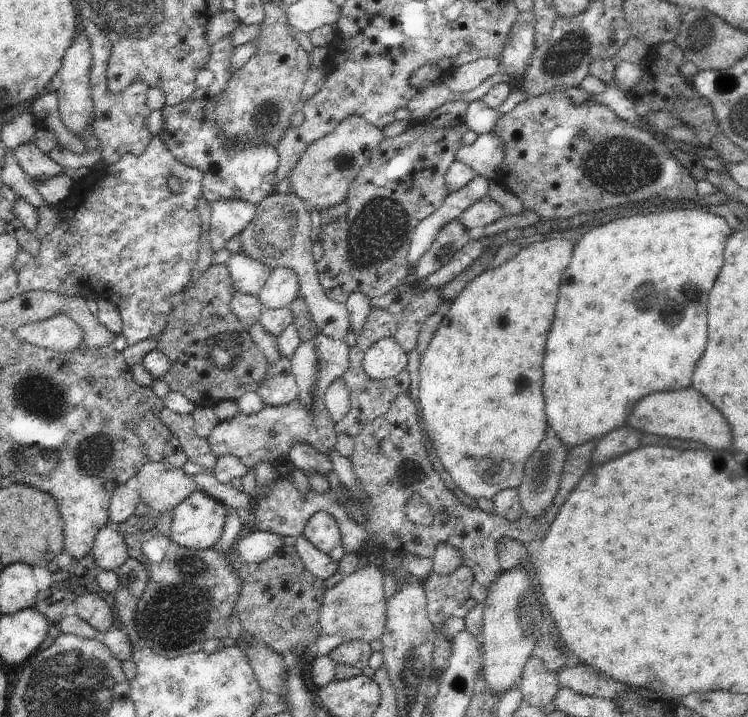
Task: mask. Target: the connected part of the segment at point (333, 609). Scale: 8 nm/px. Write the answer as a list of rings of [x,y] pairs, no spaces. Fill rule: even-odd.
[[[367,564],[344,578],[323,597],[319,613],[320,635],[309,650],[316,658],[330,655],[340,644],[355,639],[364,639],[368,643],[381,639],[385,630],[387,600],[383,596],[382,567]]]

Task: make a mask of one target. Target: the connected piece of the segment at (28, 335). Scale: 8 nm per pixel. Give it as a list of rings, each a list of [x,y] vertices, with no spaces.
[[[66,313],[56,314],[44,321],[14,326],[13,329],[24,343],[60,353],[75,351],[83,340],[82,330]]]

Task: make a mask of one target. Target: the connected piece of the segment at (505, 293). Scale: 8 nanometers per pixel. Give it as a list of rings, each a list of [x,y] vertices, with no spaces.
[[[564,239],[536,240],[518,254],[504,262],[496,269],[485,271],[481,276],[472,280],[460,295],[444,309],[444,316],[438,330],[434,334],[432,341],[428,344],[427,350],[421,357],[419,365],[419,394],[418,408],[420,410],[420,420],[422,426],[428,433],[431,440],[432,449],[440,458],[444,469],[450,474],[450,477],[456,482],[456,485],[471,498],[485,498],[493,500],[498,492],[505,489],[518,489],[524,477],[526,462],[536,451],[540,442],[550,432],[548,430],[547,417],[545,412],[545,400],[542,396],[543,384],[543,366],[544,342],[548,336],[555,314],[557,301],[559,298],[559,287],[562,274],[570,265],[571,255],[575,248],[575,241]]]

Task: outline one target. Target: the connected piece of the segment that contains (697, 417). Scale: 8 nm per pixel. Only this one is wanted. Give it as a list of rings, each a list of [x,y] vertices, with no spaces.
[[[693,387],[678,391],[659,391],[642,398],[626,424],[640,432],[652,432],[682,440],[698,440],[708,444],[710,448],[728,448],[732,444],[732,434],[726,418],[710,404],[706,396],[698,394]]]

